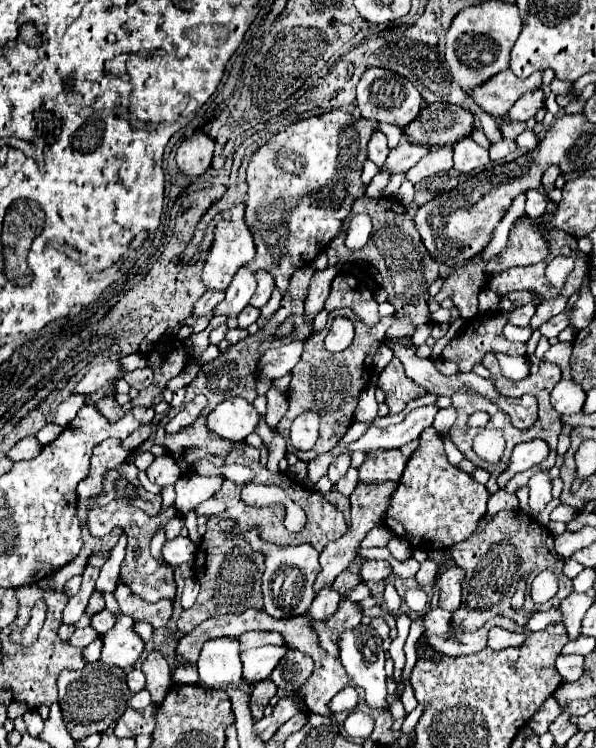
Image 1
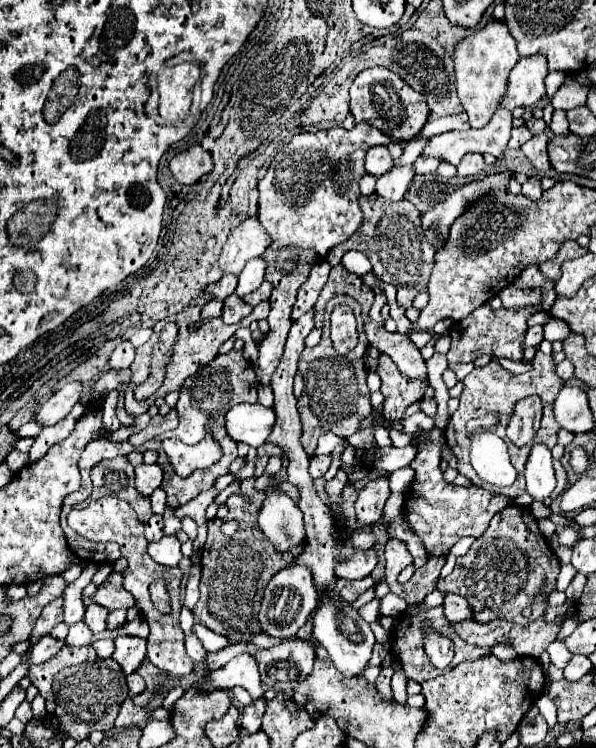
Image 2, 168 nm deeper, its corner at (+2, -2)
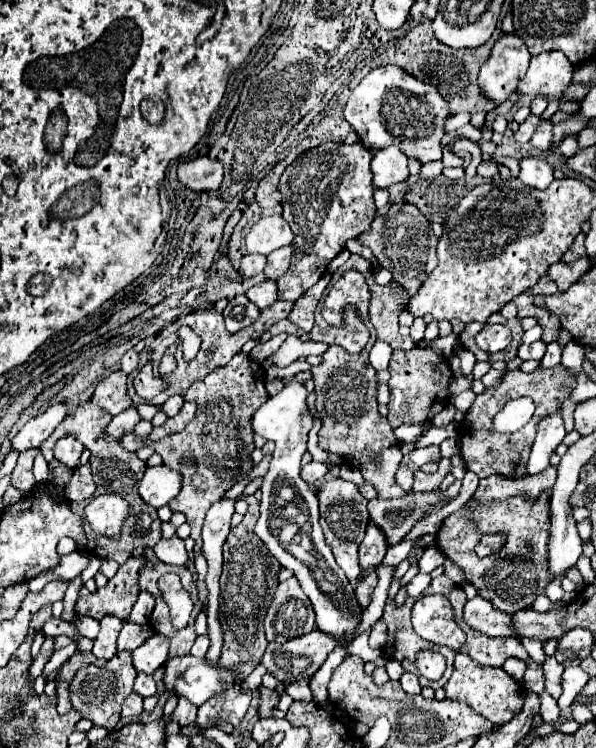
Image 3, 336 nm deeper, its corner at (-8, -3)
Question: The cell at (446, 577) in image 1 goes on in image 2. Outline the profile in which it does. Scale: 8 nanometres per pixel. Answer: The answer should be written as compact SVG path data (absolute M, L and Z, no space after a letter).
M447 593L445 601L443 601L443 609L445 609L445 617L447 617L451 623L473 619L473 609L471 609L471 605L465 601L465 597L461 597L461 595L457 595L457 593Z

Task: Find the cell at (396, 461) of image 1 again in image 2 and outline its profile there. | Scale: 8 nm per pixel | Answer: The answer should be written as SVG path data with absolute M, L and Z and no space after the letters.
M373 479L367 483L365 489L359 491L355 511L357 511L357 527L369 527L381 521L383 505L389 497L389 481L387 479Z

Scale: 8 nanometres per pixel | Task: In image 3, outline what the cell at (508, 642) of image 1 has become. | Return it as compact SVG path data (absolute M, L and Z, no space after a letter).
M507 658L503 666L509 670L509 674L515 674L515 678L523 680L523 674L527 670L527 664L521 658Z

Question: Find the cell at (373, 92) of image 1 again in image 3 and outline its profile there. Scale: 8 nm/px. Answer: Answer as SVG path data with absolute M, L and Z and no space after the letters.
M379 66L371 70L353 90L345 104L345 118L369 150L381 150L391 144L421 164L441 158L443 124L449 118L449 106L435 86L407 74L399 66Z

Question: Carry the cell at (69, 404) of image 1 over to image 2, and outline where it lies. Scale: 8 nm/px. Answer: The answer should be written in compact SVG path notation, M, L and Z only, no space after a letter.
M29 421L29 423L21 425L21 427L15 431L15 437L17 437L17 439L21 439L21 437L35 437L35 435L37 435L41 429L43 429L43 427L41 427L39 423Z

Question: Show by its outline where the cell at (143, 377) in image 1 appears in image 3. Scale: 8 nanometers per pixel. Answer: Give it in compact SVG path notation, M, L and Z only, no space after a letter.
M113 372L105 380L101 380L95 388L93 394L95 402L105 408L109 414L119 414L129 406L129 396L127 396L127 374L125 372Z

